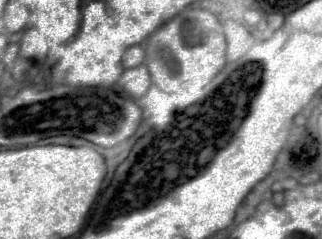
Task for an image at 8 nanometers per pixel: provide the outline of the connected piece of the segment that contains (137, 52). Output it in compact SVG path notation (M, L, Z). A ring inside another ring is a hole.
M132 46L132 48L128 48L124 52L122 64L124 64L124 68L136 68L136 66L140 66L144 62L144 58L146 58L144 50L140 46Z

